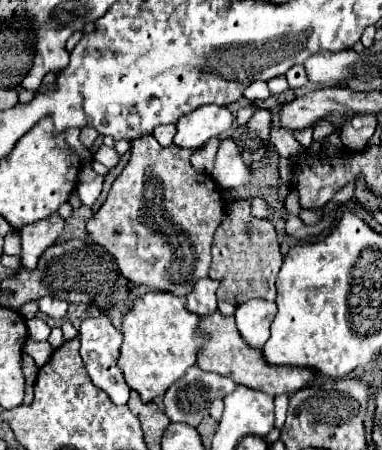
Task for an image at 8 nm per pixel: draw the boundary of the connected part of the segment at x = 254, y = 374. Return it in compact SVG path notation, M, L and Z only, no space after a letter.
M214 310L208 316L202 316L202 320L198 322L198 332L208 338L202 344L202 348L198 350L198 360L196 360L196 366L204 372L216 372L216 374L230 376L236 384L266 392L270 396L298 392L302 386L306 386L314 378L314 372L306 370L306 368L290 368L290 366L276 368L276 366L264 364L262 352L258 348L248 346L242 340L242 336L234 324L234 318L224 316L220 310Z

